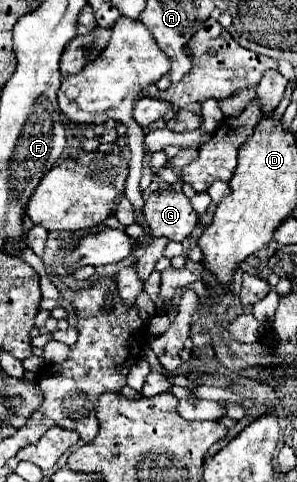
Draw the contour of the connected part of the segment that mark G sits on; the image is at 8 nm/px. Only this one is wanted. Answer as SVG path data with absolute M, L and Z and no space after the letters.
M159 190L143 206L145 220L153 236L183 242L197 226L197 212L181 190Z

